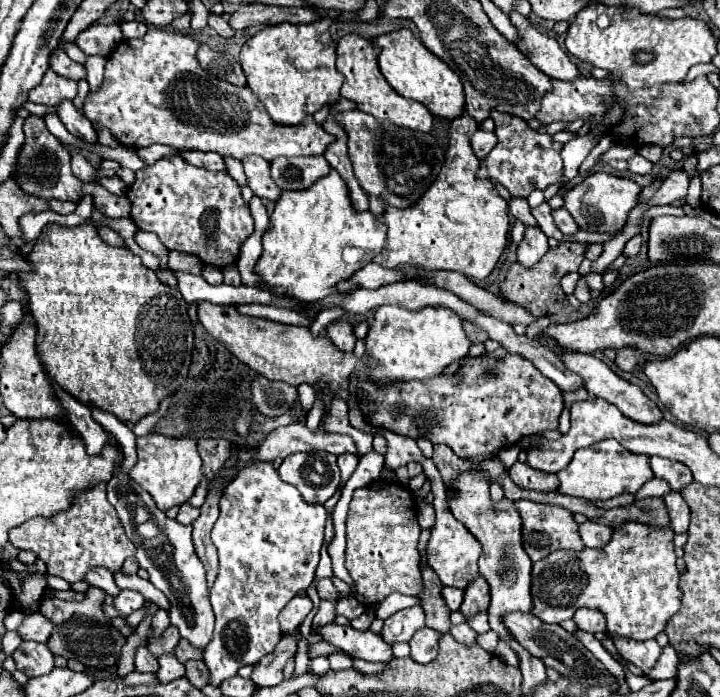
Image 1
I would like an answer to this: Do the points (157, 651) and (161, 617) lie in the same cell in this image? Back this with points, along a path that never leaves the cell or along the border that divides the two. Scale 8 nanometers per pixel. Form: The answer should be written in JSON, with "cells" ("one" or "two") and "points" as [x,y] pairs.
{"cells":"two","points":[[150,639],[159,640],[162,637],[162,634],[167,630],[167,627],[170,627],[171,625]]}

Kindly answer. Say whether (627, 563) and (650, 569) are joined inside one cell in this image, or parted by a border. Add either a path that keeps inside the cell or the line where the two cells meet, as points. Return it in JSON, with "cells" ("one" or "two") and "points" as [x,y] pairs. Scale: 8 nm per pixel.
{"cells":"one","points":[[638,563]]}

